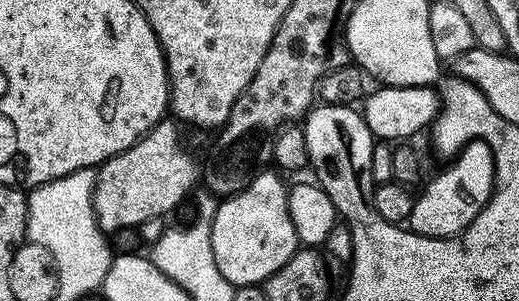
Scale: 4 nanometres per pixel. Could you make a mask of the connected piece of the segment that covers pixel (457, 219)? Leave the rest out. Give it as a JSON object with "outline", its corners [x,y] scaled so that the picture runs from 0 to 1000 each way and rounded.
{"outline":[[[915,468],[898,478],[861,548],[865,555],[811,641],[809,661],[805,648],[796,671],[794,708],[782,741],[802,781],[830,794],[869,794],[873,781],[888,781],[948,651],[956,551],[938,475]]]}

